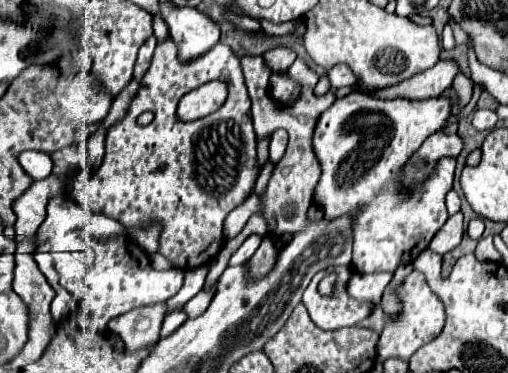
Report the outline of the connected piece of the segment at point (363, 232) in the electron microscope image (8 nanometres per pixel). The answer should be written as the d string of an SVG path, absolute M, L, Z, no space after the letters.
M351 92L345 98L337 98L335 104L321 114L313 148L317 160L321 162L321 180L315 188L315 202L323 208L325 218L341 216L343 212L351 212L361 208L359 216L353 222L353 268L355 272L395 272L401 262L411 262L423 248L429 246L431 238L449 218L445 208L445 196L453 188L455 160L441 160L423 186L415 188L415 194L405 194L399 184L399 172L407 158L429 138L431 134L445 128L451 116L451 98L427 98L427 100L407 100L407 98L375 98L367 92Z

